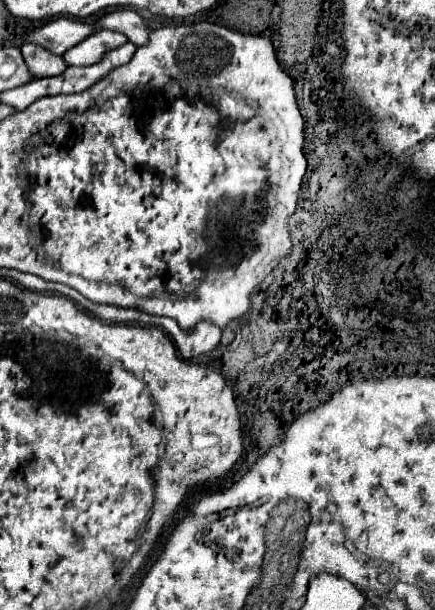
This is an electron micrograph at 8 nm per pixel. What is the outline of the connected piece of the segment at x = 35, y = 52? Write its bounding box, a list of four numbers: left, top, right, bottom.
[21,44,67,78]

